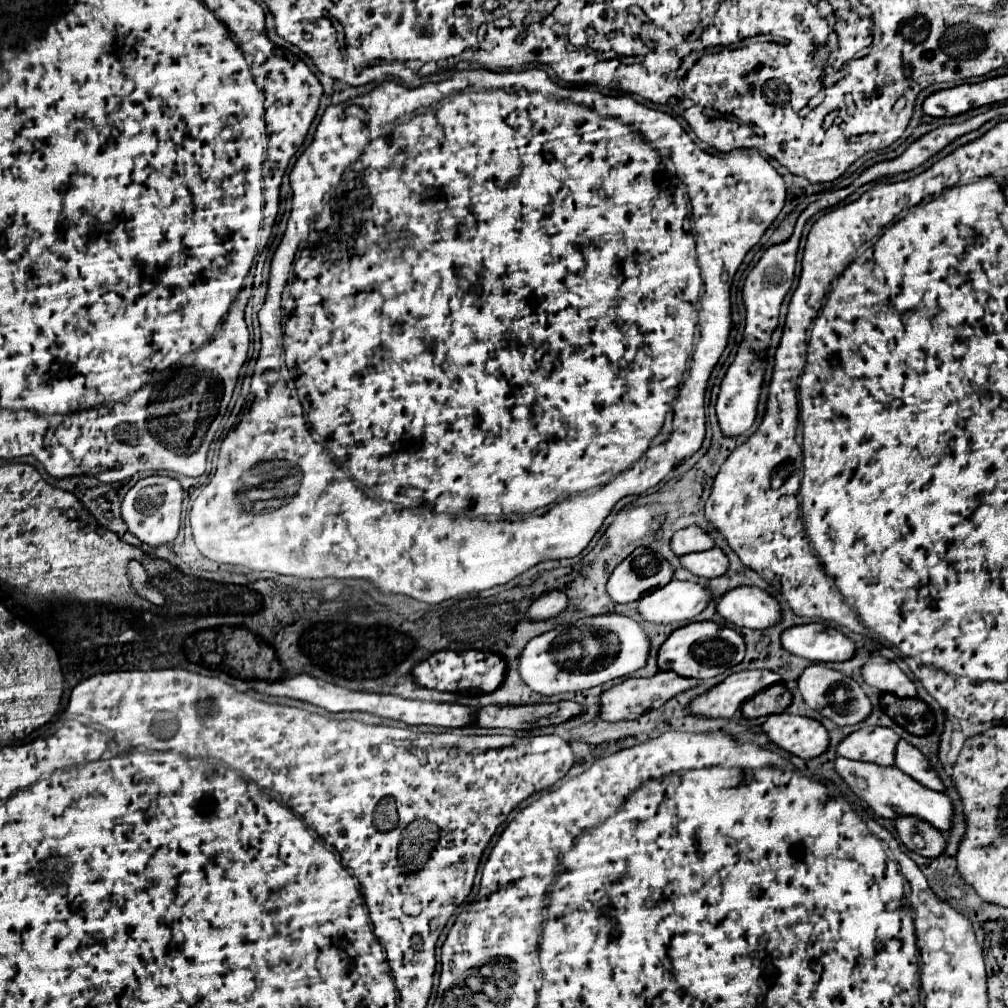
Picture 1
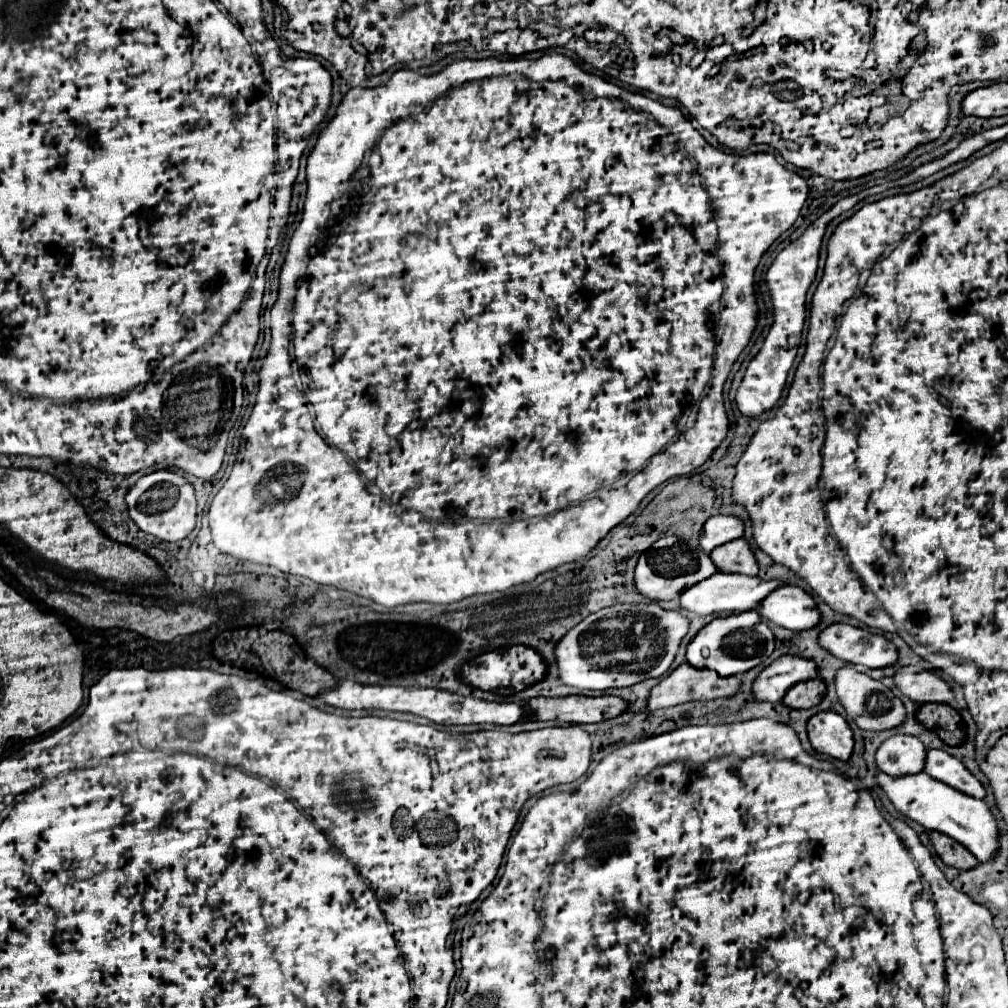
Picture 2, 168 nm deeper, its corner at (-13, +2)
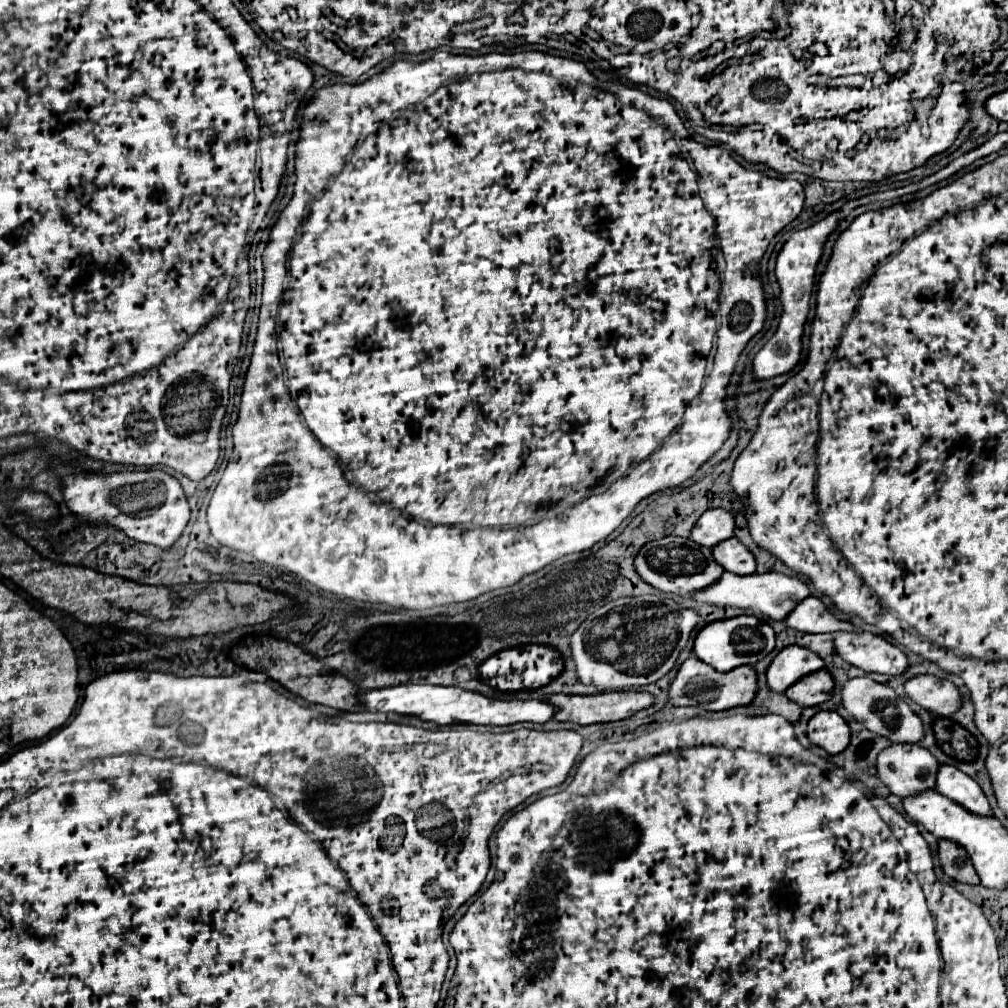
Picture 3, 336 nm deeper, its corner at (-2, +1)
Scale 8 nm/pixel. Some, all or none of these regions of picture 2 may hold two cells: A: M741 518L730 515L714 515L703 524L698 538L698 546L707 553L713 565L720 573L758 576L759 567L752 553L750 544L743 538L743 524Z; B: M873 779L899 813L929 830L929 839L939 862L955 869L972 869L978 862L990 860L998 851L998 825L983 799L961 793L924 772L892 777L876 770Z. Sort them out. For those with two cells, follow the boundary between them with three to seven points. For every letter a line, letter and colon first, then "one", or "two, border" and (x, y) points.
A: two, border (742, 538), (733, 538), (729, 542), (720, 544), (708, 554)
B: two, border (929, 830), (934, 829), (954, 838), (978, 861)

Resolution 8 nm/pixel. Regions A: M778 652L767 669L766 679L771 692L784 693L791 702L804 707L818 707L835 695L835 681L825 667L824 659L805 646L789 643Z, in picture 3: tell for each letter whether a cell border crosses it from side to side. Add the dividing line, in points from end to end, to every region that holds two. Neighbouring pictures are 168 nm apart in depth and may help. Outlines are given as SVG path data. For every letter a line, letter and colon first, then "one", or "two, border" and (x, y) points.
A: two, border (825, 667), (800, 677), (784, 693)

